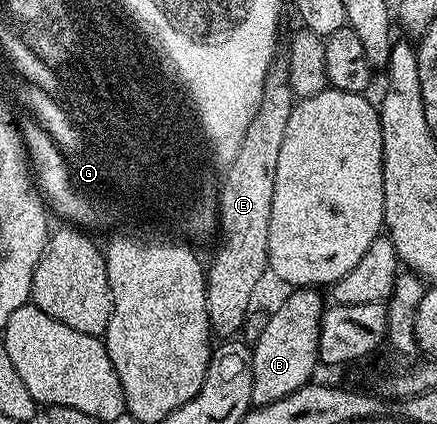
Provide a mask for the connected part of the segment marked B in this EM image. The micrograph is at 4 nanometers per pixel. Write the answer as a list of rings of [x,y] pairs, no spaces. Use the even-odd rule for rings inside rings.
[[[295,288],[291,295],[272,312],[259,334],[259,339],[251,346],[251,367],[253,368],[252,407],[273,404],[297,388],[312,381],[315,366],[319,360],[319,333],[323,323],[325,301],[318,289]]]

